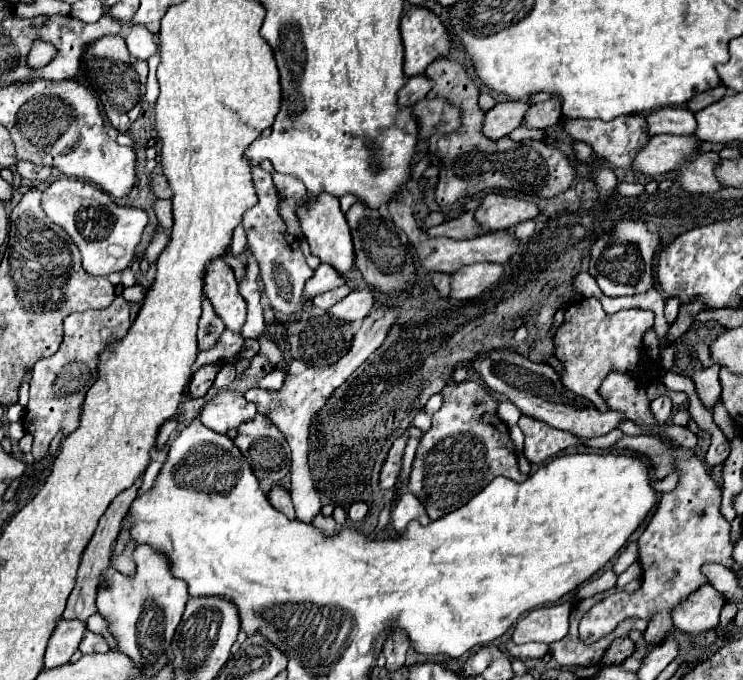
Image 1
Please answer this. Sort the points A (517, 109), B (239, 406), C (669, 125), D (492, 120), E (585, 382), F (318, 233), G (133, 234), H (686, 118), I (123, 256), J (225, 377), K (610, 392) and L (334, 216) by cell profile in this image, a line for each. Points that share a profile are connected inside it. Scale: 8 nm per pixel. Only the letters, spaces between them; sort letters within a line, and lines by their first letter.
A D
B
C H
E
F L
G I
J
K

